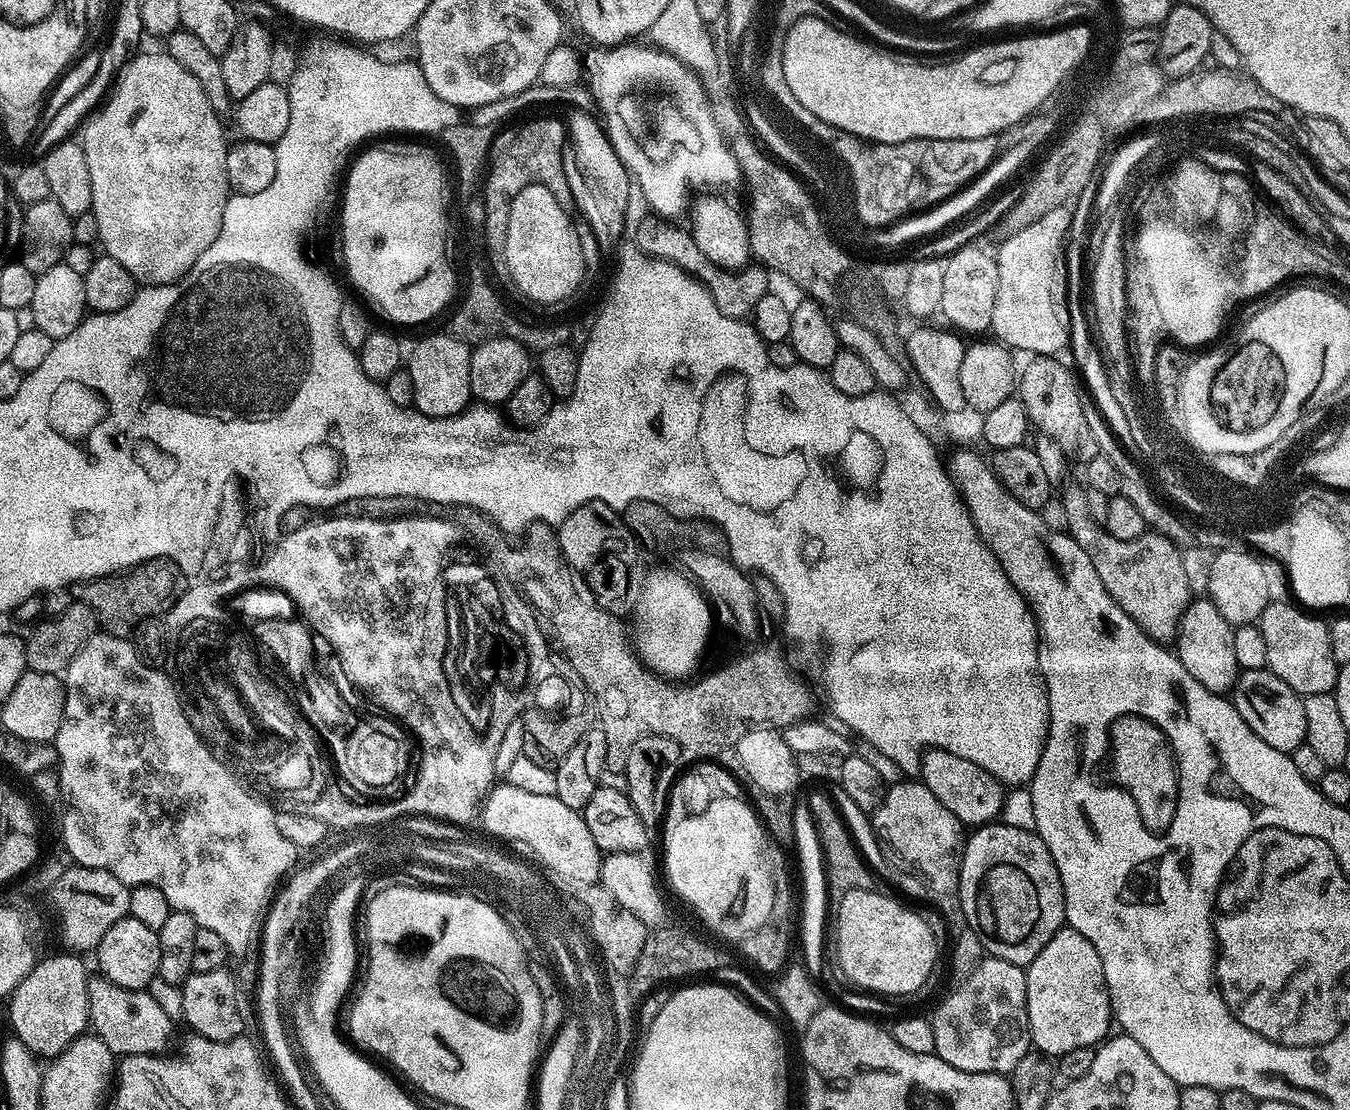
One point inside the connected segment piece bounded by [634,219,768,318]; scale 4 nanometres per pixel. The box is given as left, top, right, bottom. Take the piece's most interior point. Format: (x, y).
(736, 293)

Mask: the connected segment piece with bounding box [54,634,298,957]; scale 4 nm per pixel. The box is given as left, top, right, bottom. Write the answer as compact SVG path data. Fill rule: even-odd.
M97 634L87 640L74 654L67 672L63 673L64 682L64 713L62 714L62 726L55 738L56 759L58 771L63 784L63 795L68 796L68 809L64 812L64 848L73 856L75 863L81 868L97 868L106 870L118 878L118 882L129 886L137 884L149 884L158 886L162 894L166 894L166 902L177 912L190 914L197 926L206 930L214 930L219 934L222 942L226 942L229 953L233 957L248 956L261 947L264 935L264 921L269 908L273 904L273 896L276 895L282 881L297 867L296 856L298 850L294 842L282 838L274 818L277 809L273 808L267 800L253 794L245 788L232 771L218 758L214 758L212 749L200 739L200 735L192 729L188 720L186 705L178 691L178 685L167 671L152 668L144 659L136 653L136 645L131 639L122 636L109 636Z

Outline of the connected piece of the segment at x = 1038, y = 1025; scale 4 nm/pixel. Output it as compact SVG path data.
M1060 928L1042 946L1038 958L1027 965L1026 975L1028 1034L1035 1051L1055 1058L1078 1046L1099 1045L1108 1036L1108 1024L1114 1017L1102 974L1102 958L1098 958L1098 950L1078 930Z

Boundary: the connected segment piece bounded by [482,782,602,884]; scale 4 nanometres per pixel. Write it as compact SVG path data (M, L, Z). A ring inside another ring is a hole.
M507 782L493 787L482 805L482 820L489 837L510 839L517 845L525 844L540 859L541 869L555 869L560 877L573 878L573 882L597 883L600 879L602 853L594 842L583 815L570 810L570 806L556 796L529 794Z

